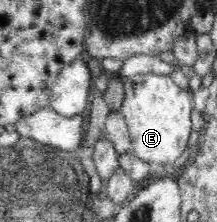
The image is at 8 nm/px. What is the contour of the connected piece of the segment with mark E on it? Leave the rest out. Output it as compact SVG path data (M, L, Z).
M158 71L124 79L121 113L131 137L131 151L145 162L171 166L187 148L191 134L191 110L196 98Z

